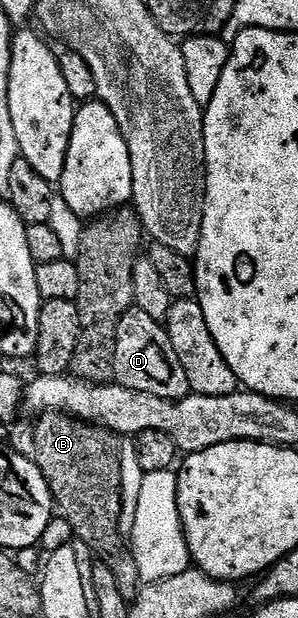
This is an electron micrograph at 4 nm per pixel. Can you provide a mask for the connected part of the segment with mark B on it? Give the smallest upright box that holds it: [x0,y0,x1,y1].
[32,412,140,602]

